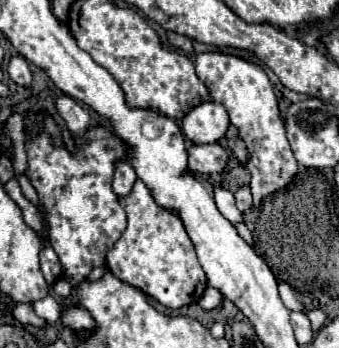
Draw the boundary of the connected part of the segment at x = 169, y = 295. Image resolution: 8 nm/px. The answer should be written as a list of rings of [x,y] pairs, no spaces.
[[[137,180],[133,192],[119,198],[119,202],[127,212],[127,228],[109,250],[111,274],[153,296],[167,308],[181,308],[197,302],[207,288],[207,278],[197,262],[193,242],[189,242],[181,218],[177,218],[173,210],[161,210],[161,206],[153,202],[151,190],[141,180]]]

